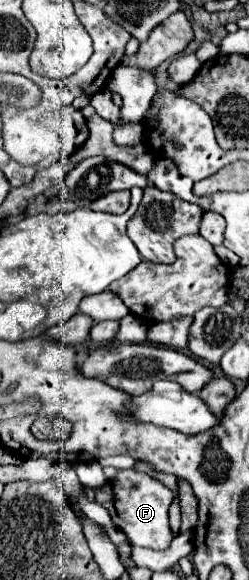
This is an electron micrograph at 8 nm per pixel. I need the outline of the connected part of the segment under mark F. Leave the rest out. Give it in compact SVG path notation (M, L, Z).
M135 466L127 470L117 470L117 476L107 480L101 488L93 490L95 502L107 508L113 524L121 530L133 546L143 546L151 550L167 550L174 539L169 526L167 510L173 502L173 492L149 476L147 472L139 472Z

